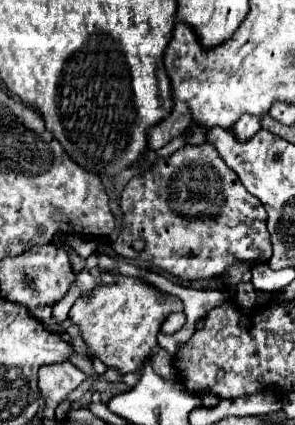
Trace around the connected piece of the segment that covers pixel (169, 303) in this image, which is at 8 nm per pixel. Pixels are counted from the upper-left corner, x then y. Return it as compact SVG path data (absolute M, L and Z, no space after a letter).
M116 273L114 279L114 285L96 287L90 299L80 297L72 305L68 319L78 325L92 359L100 359L106 367L118 369L120 373L136 373L142 361L152 355L156 347L156 335L166 315L184 311L184 303L174 295L162 293L144 279L124 277Z

